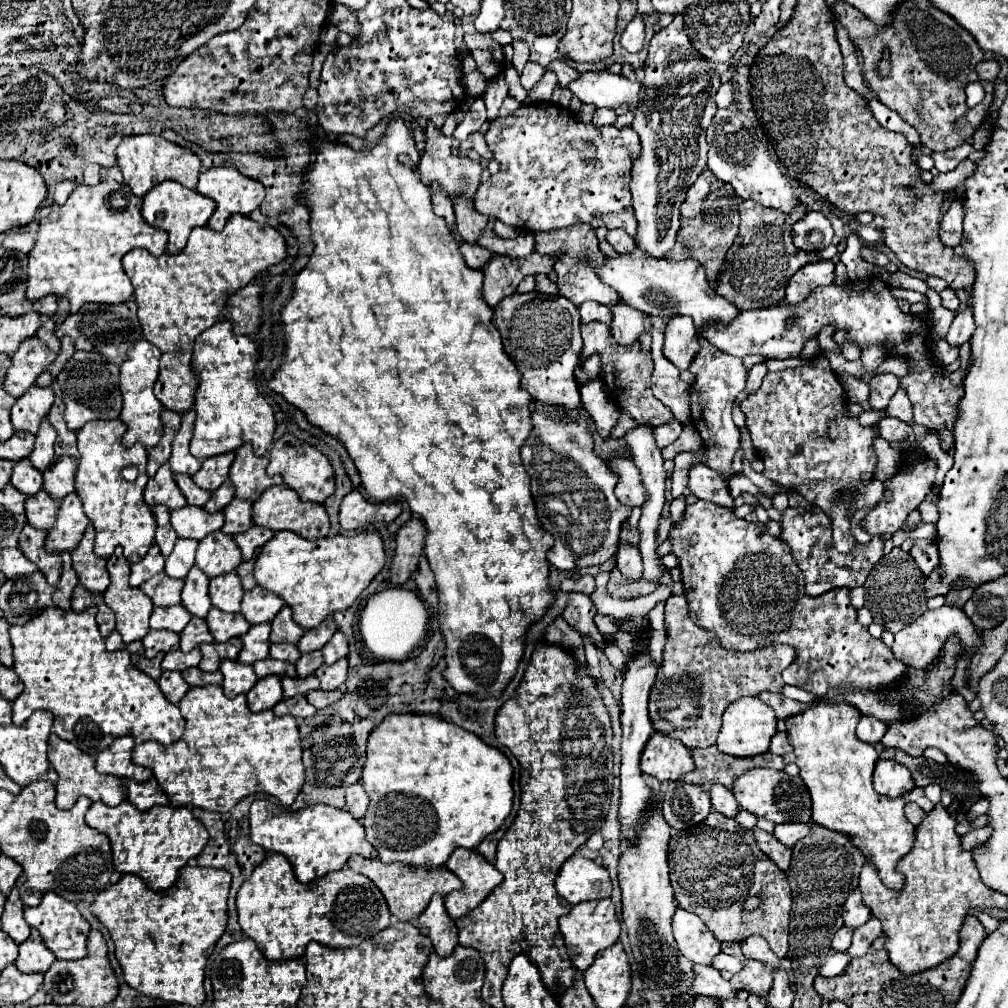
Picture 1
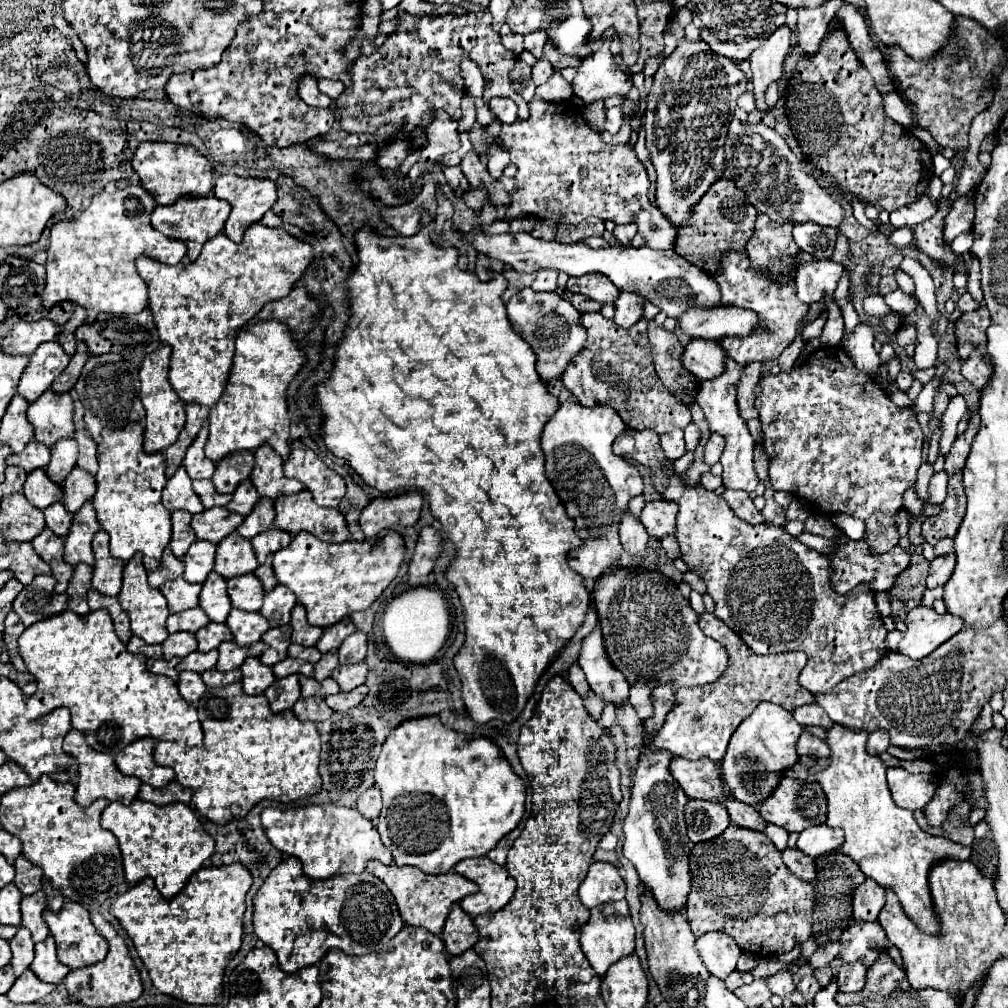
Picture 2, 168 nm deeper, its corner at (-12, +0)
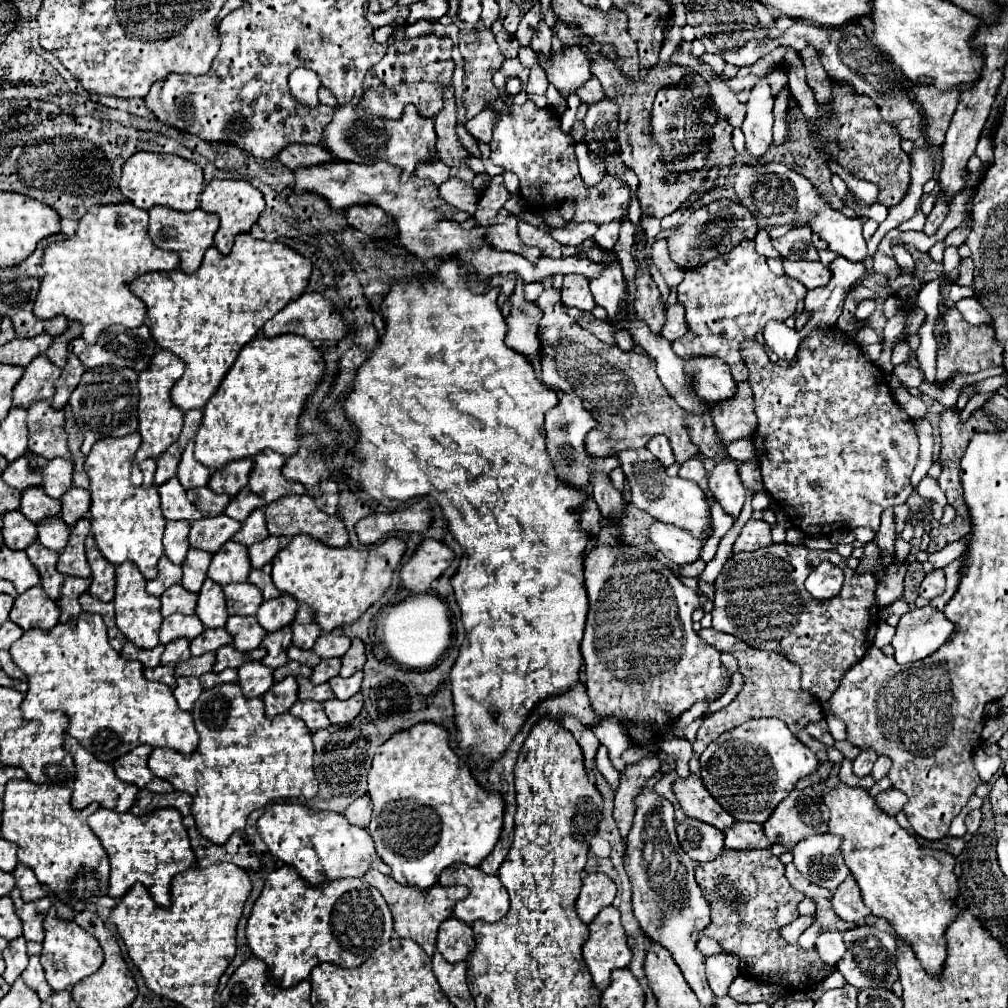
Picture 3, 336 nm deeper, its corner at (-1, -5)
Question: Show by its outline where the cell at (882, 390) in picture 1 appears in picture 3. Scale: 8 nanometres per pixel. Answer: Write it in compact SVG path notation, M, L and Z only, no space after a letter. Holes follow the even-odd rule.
M896 365L892 373L894 373L894 377L896 377L896 379L906 387L906 389L910 389L910 387L918 387L918 385L922 383L922 373L916 371L914 367Z

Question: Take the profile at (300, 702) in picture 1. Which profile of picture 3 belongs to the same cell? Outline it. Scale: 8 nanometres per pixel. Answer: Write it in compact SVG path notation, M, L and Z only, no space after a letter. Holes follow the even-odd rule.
M296 701L290 707L290 715L302 719L308 729L322 729L330 725L322 703L316 703L316 701Z

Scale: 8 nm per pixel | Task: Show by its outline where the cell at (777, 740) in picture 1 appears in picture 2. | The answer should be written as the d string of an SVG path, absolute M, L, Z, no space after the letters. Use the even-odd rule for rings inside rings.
M803 732L803 734L801 734L797 746L799 746L799 754L801 754L801 756L803 756L803 754L809 754L809 756L829 758L829 754L831 754L829 748L827 748L827 744L825 744L821 738L817 738L817 736L809 734L809 732Z

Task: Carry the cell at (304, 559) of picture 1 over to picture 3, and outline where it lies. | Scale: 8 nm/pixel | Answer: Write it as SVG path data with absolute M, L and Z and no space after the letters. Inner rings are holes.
M296 535L272 559L272 581L282 593L308 605L314 611L314 623L328 633L352 623L382 597L382 593L390 587L394 569L398 567L404 551L406 545L398 537L390 537L372 549L334 549L312 537Z

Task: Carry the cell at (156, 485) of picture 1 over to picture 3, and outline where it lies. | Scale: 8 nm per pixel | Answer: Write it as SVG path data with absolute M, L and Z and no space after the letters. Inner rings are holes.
M172 477L170 481L166 481L164 485L158 487L158 495L160 495L160 505L162 505L162 515L166 519L186 519L186 521L196 521L200 517L204 517L188 499L186 499L186 491L180 485L180 481L176 481L176 477Z

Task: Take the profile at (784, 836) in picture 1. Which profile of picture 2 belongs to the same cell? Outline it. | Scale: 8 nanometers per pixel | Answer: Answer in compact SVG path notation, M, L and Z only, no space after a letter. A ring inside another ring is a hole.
M827 824L807 828L803 834L799 834L797 840L797 848L815 860L825 854L829 856L835 850L841 850L841 846L843 846L843 832L839 832L839 828L829 828Z

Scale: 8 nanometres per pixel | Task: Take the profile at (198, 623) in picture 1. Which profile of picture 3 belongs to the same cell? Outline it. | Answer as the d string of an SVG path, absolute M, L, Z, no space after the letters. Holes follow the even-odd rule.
M204 629L196 639L190 641L190 653L204 655L230 643L232 643L232 637L226 633L226 629Z

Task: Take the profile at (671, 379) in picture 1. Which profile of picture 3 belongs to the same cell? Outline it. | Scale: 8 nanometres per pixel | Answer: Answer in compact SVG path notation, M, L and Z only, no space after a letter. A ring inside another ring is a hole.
M692 459L692 461L684 461L684 463L680 463L680 477L686 477L686 479L692 479L692 481L696 481L704 491L706 491L706 495L708 495L708 501L712 503L712 495L708 493L708 481L706 481L706 477L704 477L704 465L702 465L702 461L698 461L698 459Z

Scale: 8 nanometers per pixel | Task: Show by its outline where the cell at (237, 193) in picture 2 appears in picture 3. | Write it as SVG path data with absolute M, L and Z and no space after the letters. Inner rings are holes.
M214 179L202 191L202 195L200 195L200 207L204 211L218 213L218 217L220 217L220 229L214 235L214 245L220 249L220 253L228 255L230 249L232 249L234 237L238 233L250 231L250 227L258 221L260 213L264 211L266 201L264 201L264 195L256 187L252 187L248 181L242 181L242 179L238 179L238 181L234 181L234 179L228 179L228 181Z

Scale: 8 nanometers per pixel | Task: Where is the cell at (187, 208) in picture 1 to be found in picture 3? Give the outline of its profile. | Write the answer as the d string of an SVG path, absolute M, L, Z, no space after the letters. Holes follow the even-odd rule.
M152 207L148 221L148 235L160 249L170 249L180 255L180 269L184 273L194 273L200 263L204 251L214 243L214 233L218 229L218 217L216 213L204 213L204 209L194 209L190 213L176 211L170 207Z

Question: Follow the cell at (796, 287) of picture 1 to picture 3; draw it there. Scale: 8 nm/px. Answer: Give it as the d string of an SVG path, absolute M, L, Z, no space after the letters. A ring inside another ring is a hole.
M786 261L784 271L788 277L798 279L806 289L824 287L830 281L830 269L826 269L820 261Z

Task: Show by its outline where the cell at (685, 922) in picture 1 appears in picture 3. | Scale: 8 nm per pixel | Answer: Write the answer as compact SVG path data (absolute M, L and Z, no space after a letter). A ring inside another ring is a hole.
M722 951L718 955L706 957L704 967L706 967L706 977L708 977L708 983L710 983L710 989L718 997L724 997L728 993L730 983L738 975L738 957Z

